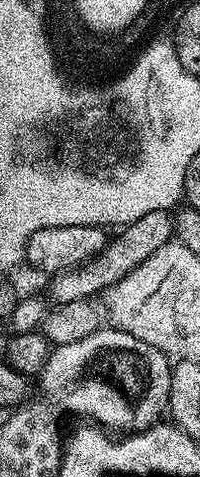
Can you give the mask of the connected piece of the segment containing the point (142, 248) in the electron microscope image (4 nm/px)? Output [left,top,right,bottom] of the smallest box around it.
[48,210,176,306]

